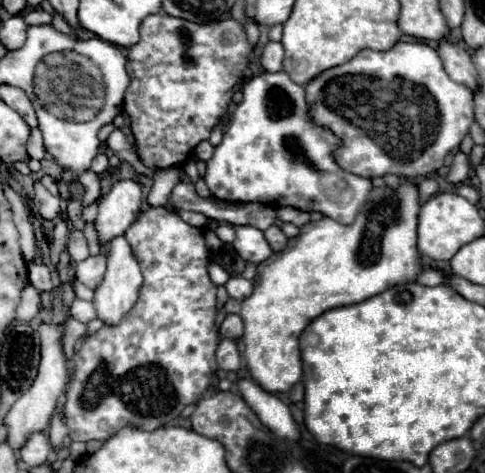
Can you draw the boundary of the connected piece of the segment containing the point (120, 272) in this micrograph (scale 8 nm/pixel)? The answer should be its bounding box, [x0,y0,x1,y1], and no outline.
[95,237,143,325]

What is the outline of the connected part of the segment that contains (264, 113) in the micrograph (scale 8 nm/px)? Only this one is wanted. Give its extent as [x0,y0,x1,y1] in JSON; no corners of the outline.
[203,71,373,223]

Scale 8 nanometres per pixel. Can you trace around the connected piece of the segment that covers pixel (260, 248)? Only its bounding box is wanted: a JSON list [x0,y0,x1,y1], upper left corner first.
[233,227,273,265]

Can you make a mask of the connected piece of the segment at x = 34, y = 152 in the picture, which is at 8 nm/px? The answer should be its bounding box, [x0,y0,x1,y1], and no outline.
[27,129,45,161]

